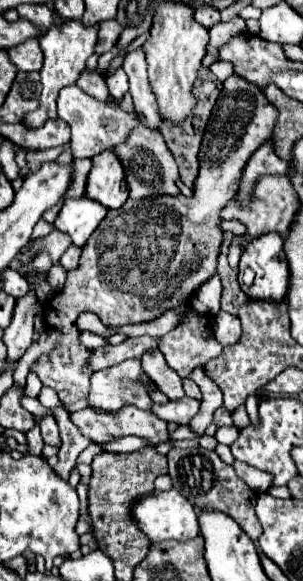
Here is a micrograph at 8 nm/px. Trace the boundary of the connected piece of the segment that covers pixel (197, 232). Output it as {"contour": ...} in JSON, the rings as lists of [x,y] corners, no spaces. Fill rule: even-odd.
{"contour":[[[238,74],[228,76],[204,132],[194,196],[162,196],[148,202],[128,198],[120,210],[108,210],[106,218],[98,224],[98,230],[94,230],[90,242],[82,248],[78,268],[68,272],[64,290],[44,306],[46,324],[60,328],[64,336],[52,352],[40,356],[30,368],[40,376],[44,386],[58,392],[68,412],[88,406],[86,390],[90,388],[92,376],[92,370],[86,366],[90,350],[78,344],[78,314],[96,312],[106,326],[138,324],[158,318],[164,310],[178,306],[186,294],[194,294],[216,272],[216,258],[222,244],[218,214],[238,192],[242,168],[272,134],[276,120],[278,108],[264,98],[258,86]]]}

